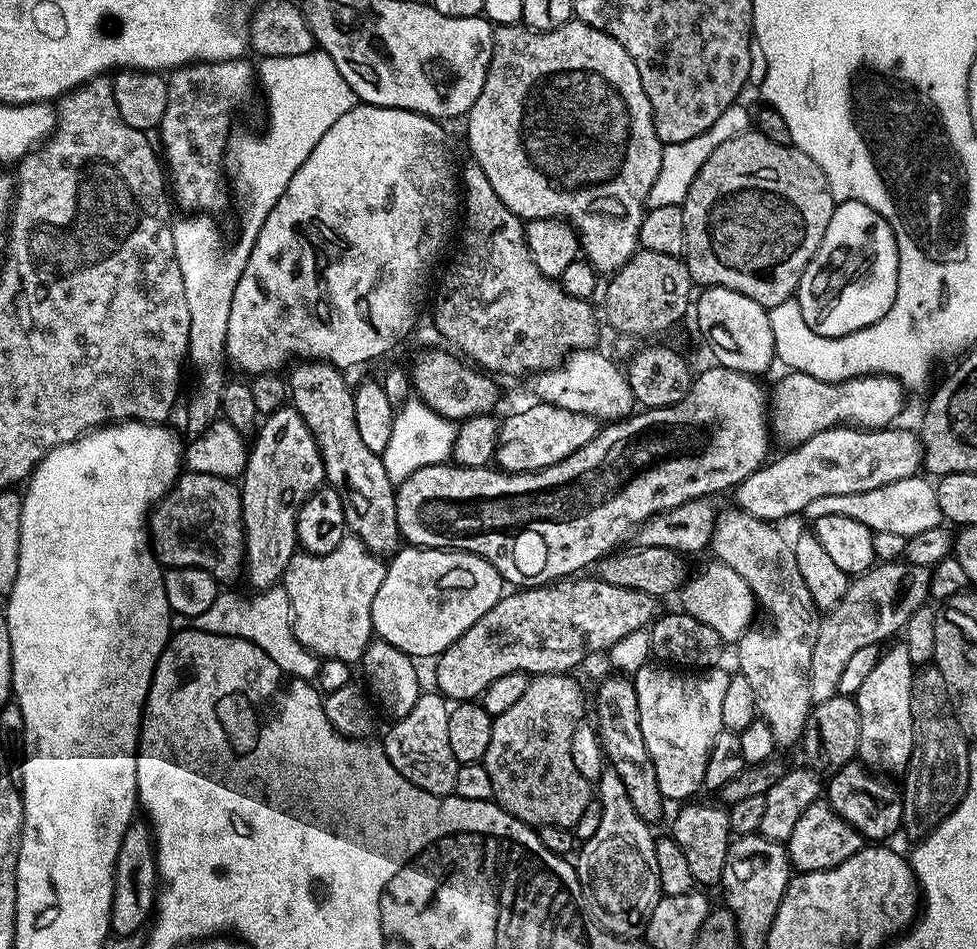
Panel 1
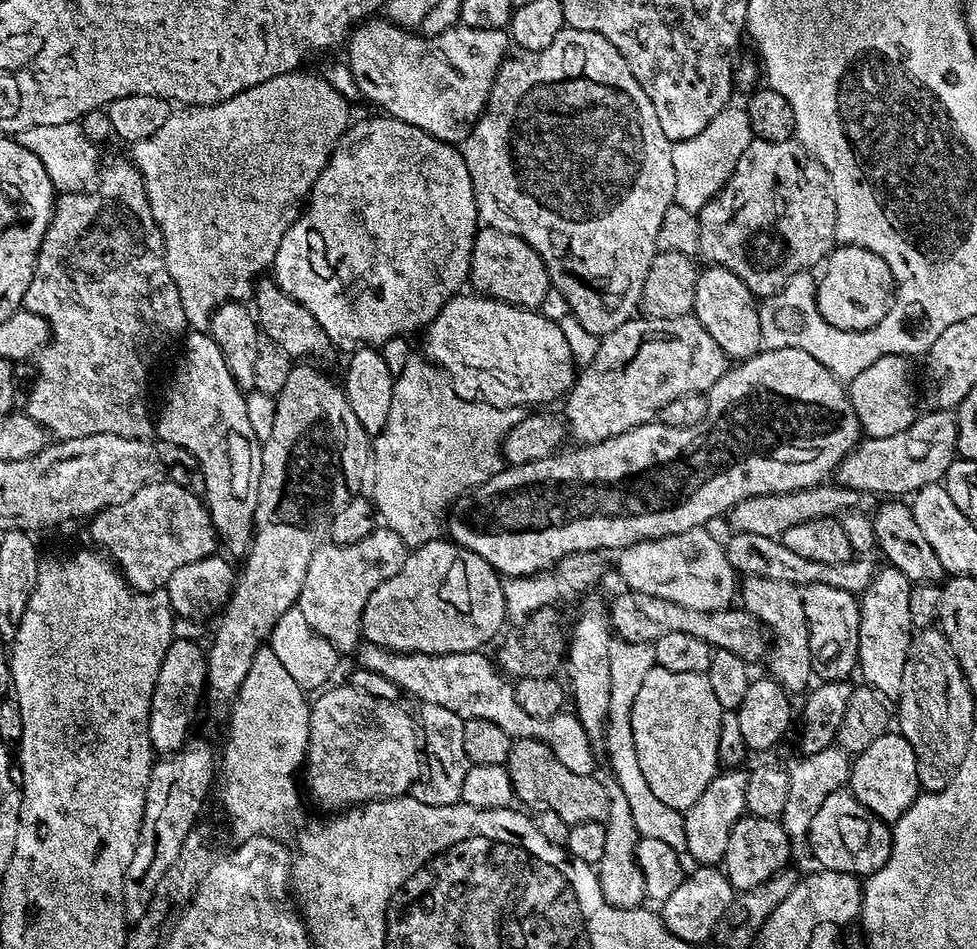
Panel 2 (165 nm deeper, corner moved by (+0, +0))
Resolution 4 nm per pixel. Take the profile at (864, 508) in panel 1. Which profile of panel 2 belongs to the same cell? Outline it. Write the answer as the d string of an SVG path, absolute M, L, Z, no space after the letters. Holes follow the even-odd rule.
M825 482L816 484L812 488L799 488L793 492L779 492L746 498L738 502L726 514L729 529L732 532L745 532L746 534L766 534L767 536L783 537L790 526L798 526L798 522L811 520L827 520L839 517L841 514L857 510L875 509L877 497L870 492L859 492L853 488L841 488L838 484Z

